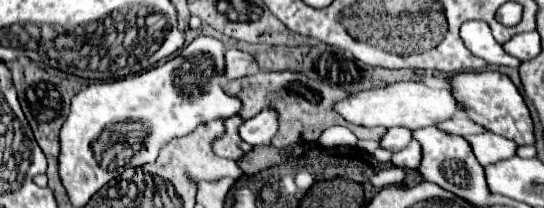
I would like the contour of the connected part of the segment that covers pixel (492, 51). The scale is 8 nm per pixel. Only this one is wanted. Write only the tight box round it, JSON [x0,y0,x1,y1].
[461,22,521,66]

